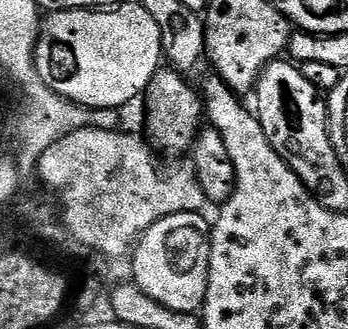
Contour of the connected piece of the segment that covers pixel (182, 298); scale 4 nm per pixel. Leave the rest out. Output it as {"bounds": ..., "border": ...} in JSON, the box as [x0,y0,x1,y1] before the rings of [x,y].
{"bounds":[131,212,212,313],"border":[[[183,212],[154,222],[140,237],[132,256],[131,279],[154,302],[175,312],[199,313],[208,289],[212,253],[210,220],[200,212]]]}

